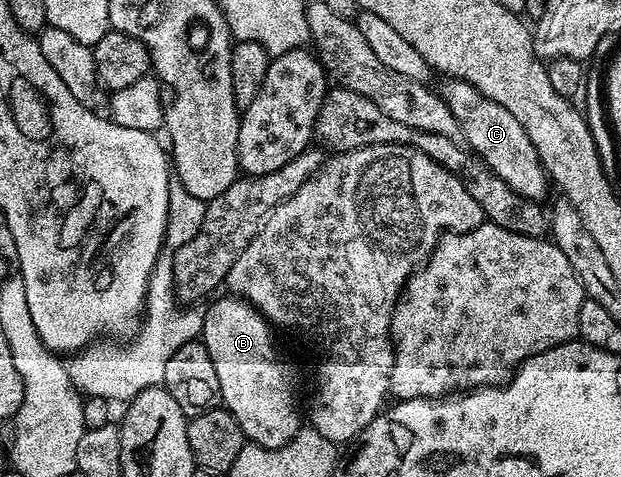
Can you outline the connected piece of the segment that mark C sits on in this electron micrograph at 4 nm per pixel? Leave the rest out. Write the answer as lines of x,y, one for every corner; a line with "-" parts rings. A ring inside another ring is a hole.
456,79
446,80
446,85
439,89
439,96
445,101
447,107
451,109
451,115
461,128
461,137
464,144
472,152
476,153
503,183
507,183
519,195
530,197
532,201
544,202
544,197
551,190
551,180
549,174
541,165
539,155
523,127
519,127
519,119
507,111
507,107
499,107
491,99
487,99
471,83

